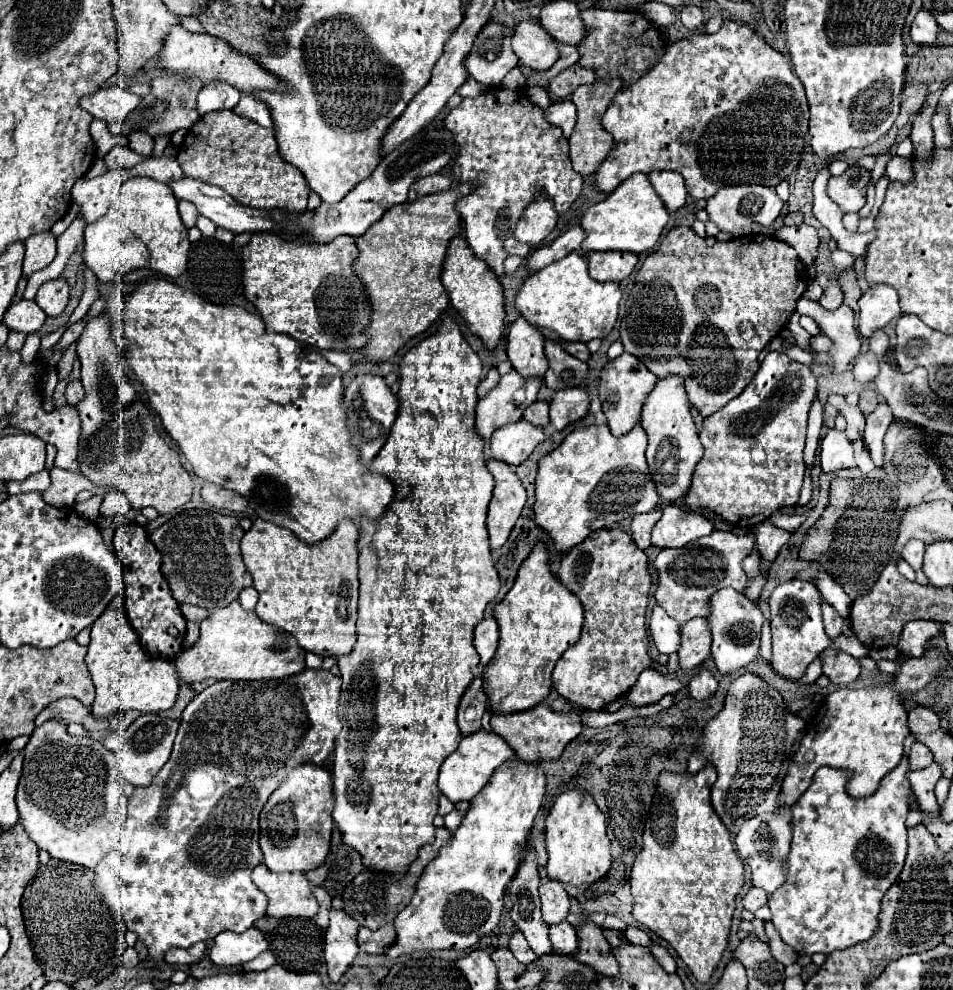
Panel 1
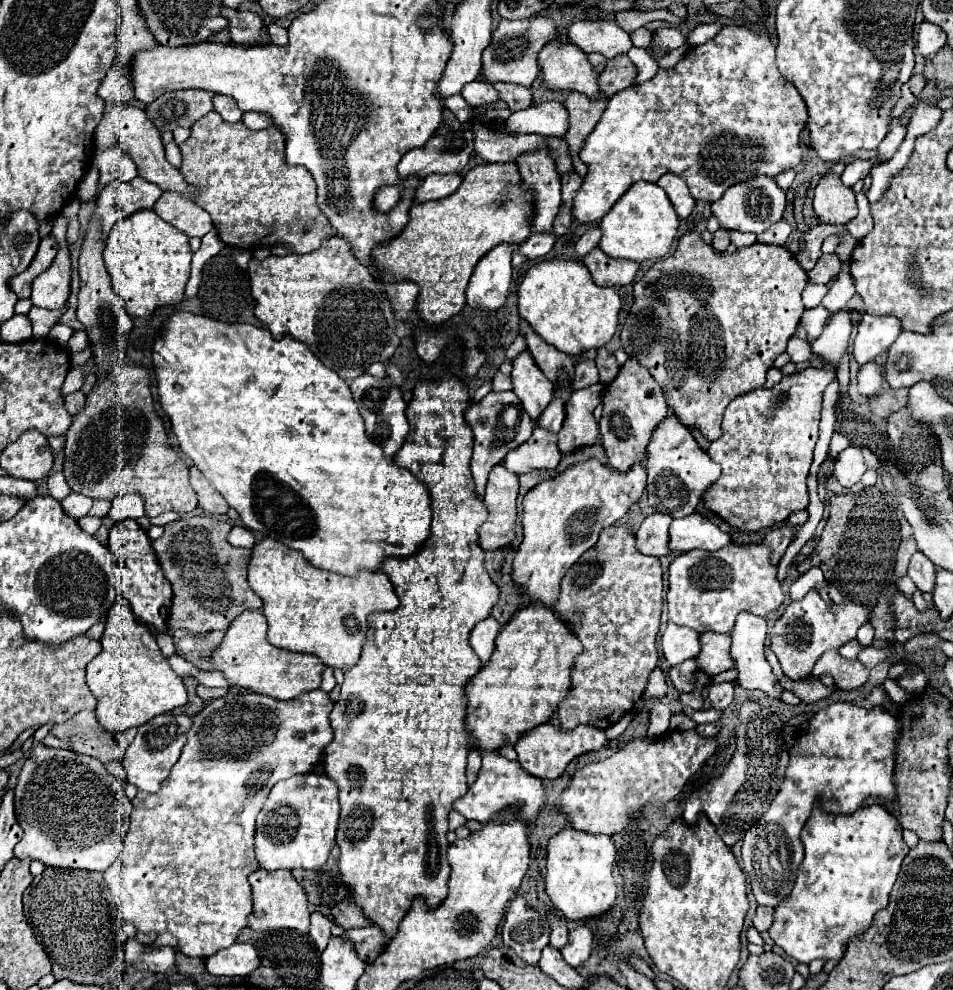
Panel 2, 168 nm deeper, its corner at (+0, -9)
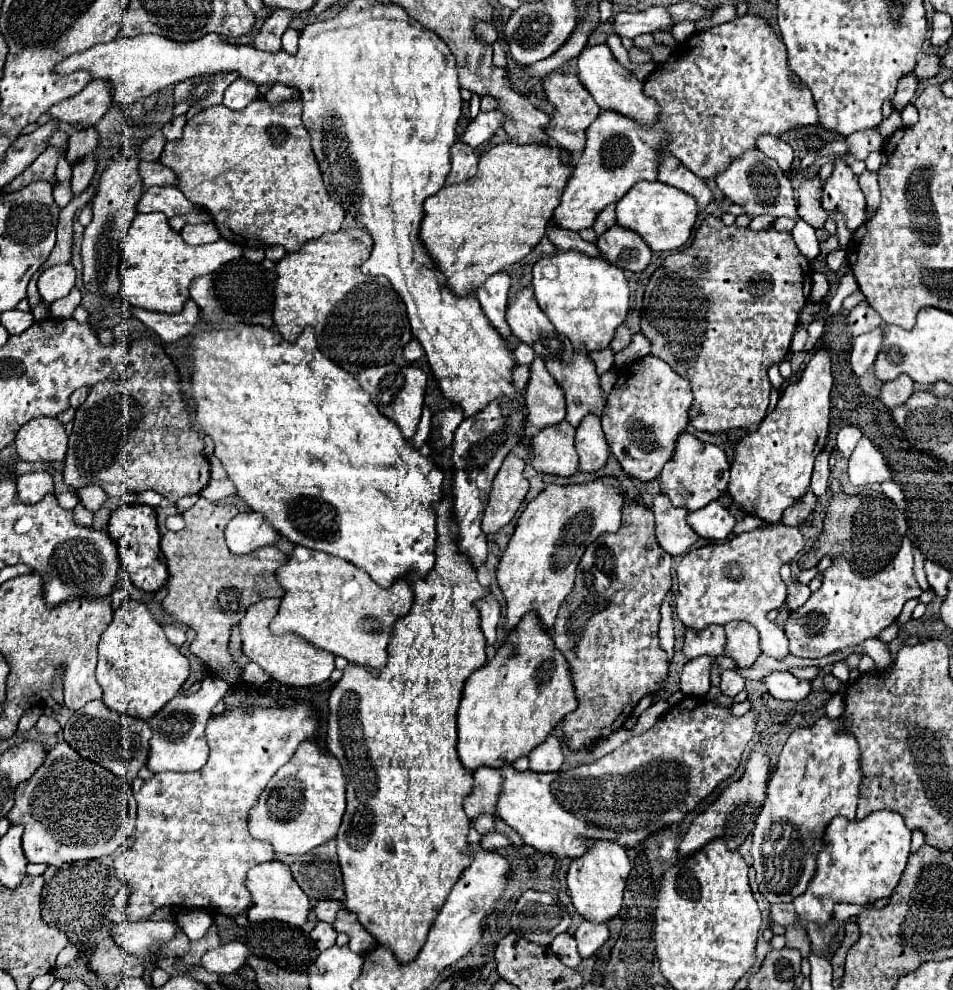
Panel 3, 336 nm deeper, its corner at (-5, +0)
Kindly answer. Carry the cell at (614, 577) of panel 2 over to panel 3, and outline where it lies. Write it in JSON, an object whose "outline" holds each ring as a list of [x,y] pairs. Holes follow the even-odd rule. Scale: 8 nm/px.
{"outline":[[[629,503],[623,507],[623,521],[617,533],[603,533],[589,545],[577,567],[577,579],[569,597],[561,603],[553,637],[557,649],[567,657],[573,671],[573,685],[577,689],[577,709],[563,719],[565,743],[571,749],[585,747],[591,739],[609,737],[617,731],[627,717],[631,715],[637,701],[657,689],[657,681],[667,673],[667,655],[659,647],[657,629],[659,629],[659,609],[661,601],[669,593],[671,565],[673,559],[663,551],[653,533],[655,521],[651,509],[645,505]]]}

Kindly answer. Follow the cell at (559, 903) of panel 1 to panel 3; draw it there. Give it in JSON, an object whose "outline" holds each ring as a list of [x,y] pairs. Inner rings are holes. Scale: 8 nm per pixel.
{"outline":[[[569,933],[557,935],[557,937],[553,939],[553,943],[551,943],[551,949],[553,949],[553,953],[563,961],[563,965],[567,965],[567,967],[571,967],[571,969],[581,963],[581,957],[579,957],[579,953],[577,953],[577,943],[575,943],[573,935],[569,935]]]}

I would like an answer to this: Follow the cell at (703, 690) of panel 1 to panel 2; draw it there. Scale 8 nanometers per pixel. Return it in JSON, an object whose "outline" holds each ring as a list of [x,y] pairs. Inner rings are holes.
{"outline":[[[720,682],[710,686],[708,702],[712,708],[724,710],[732,700],[734,700],[734,682]]]}

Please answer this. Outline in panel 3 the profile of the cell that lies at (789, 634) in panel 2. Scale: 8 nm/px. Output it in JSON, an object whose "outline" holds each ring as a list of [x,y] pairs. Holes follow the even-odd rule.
{"outline":[[[905,537],[901,549],[893,561],[873,577],[861,577],[851,571],[851,565],[839,557],[833,559],[833,567],[825,571],[825,579],[819,591],[785,621],[785,637],[789,639],[789,653],[795,657],[819,659],[847,645],[857,645],[865,639],[877,637],[885,627],[897,621],[905,601],[919,597],[921,589],[913,577],[913,555],[911,541]]]}

